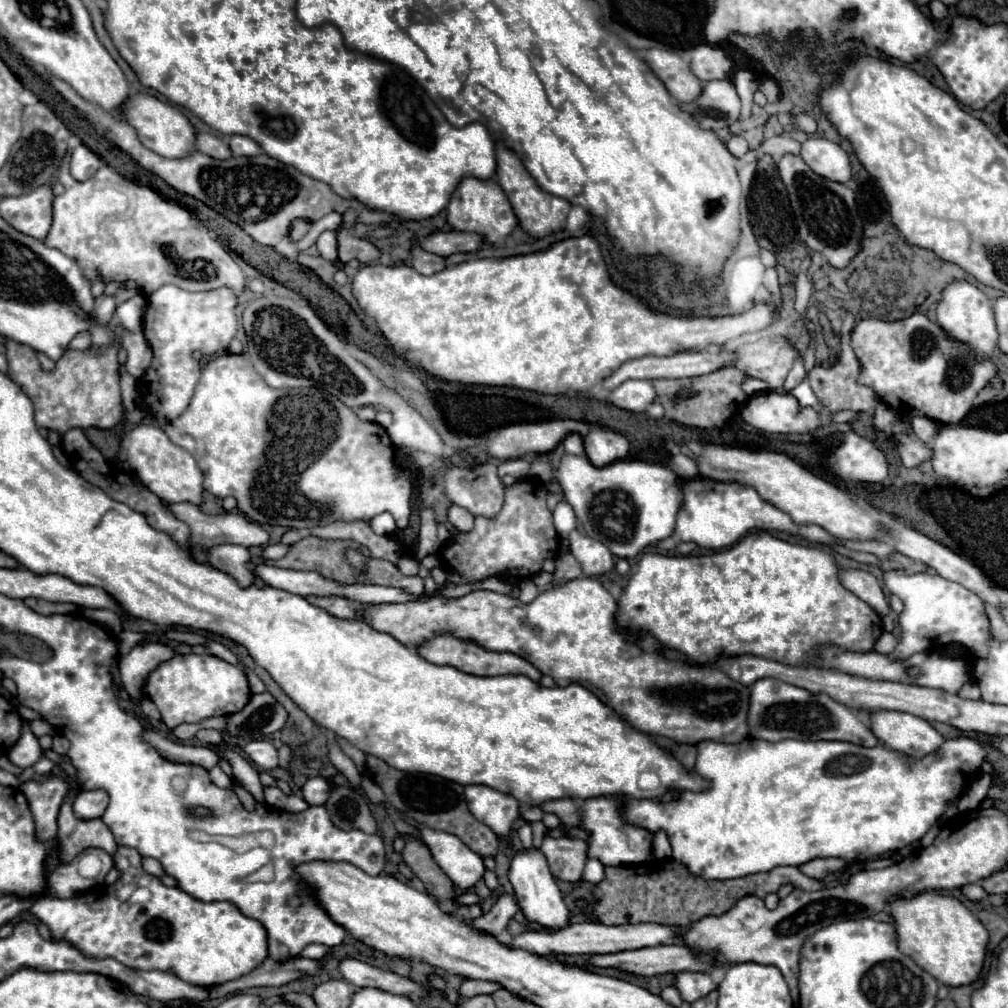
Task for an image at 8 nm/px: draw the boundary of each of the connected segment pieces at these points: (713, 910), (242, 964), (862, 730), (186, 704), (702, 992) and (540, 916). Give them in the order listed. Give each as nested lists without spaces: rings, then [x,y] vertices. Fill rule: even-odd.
[[[655,859],[655,861],[647,861],[641,865],[619,865],[619,867],[607,867],[605,869],[605,879],[597,885],[595,889],[595,901],[591,905],[593,915],[599,923],[603,925],[625,925],[625,923],[663,923],[663,925],[679,925],[679,927],[687,927],[695,921],[699,921],[701,917],[709,917],[709,915],[721,915],[727,913],[727,909],[731,909],[735,905],[735,901],[747,897],[747,895],[755,895],[765,899],[765,895],[769,893],[777,893],[777,889],[783,883],[793,883],[799,889],[805,891],[817,891],[823,887],[831,887],[831,885],[823,885],[817,879],[811,879],[807,875],[803,875],[797,867],[775,867],[767,873],[755,873],[755,875],[747,875],[747,877],[739,877],[739,879],[725,879],[725,881],[709,881],[703,877],[695,877],[687,871],[687,867],[675,859]]]
[[[123,845],[117,847],[117,851],[113,853],[113,859],[115,859],[115,869],[119,871],[119,879],[113,885],[95,887],[95,889],[89,889],[87,893],[81,893],[69,899],[43,895],[35,901],[35,905],[31,907],[31,913],[51,929],[53,941],[67,941],[69,945],[75,945],[81,953],[87,953],[87,957],[113,957],[119,963],[133,969],[167,971],[167,973],[177,975],[181,981],[187,981],[199,987],[211,987],[211,985],[239,979],[241,975],[249,973],[251,969],[255,969],[267,959],[265,927],[259,921],[245,917],[233,903],[229,901],[205,903],[187,895],[179,887],[165,887],[159,877],[149,875],[141,867],[143,857],[131,847],[123,847]],[[139,887],[147,887],[151,893],[151,899],[145,903],[129,905],[127,899]]]
[[[759,679],[751,687],[747,723],[749,723],[751,737],[759,737],[765,741],[835,739],[835,741],[849,741],[849,743],[867,745],[867,747],[873,747],[879,743],[877,737],[867,727],[867,723],[861,717],[857,717],[849,707],[833,701],[825,693],[815,695],[815,693],[809,693],[807,689],[783,683],[779,679]]]
[[[189,653],[175,655],[151,671],[143,687],[143,695],[155,703],[163,723],[173,729],[181,723],[199,723],[209,717],[237,713],[243,705],[247,705],[251,691],[241,665],[229,665],[215,655]]]
[[[679,973],[675,979],[675,989],[679,991],[683,1001],[693,1003],[705,997],[709,991],[717,989],[717,985],[709,977],[709,973]]]
[[[531,847],[531,849],[521,849],[519,853],[515,853],[511,859],[511,867],[509,867],[509,881],[515,889],[519,907],[527,919],[537,921],[537,923],[551,927],[551,929],[561,929],[561,927],[569,925],[569,909],[563,901],[563,895],[549,871],[547,859],[541,849]]]

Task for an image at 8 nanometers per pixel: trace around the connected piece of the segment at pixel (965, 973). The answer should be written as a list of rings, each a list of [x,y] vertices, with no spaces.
[[[925,891],[911,899],[895,897],[891,899],[889,907],[895,919],[899,949],[907,953],[919,967],[949,987],[971,985],[977,981],[985,963],[989,933],[963,903],[935,891]]]

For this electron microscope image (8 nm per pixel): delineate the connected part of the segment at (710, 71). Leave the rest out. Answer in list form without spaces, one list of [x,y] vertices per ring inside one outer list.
[[[703,43],[693,49],[691,55],[691,69],[701,81],[713,81],[713,79],[725,79],[729,77],[733,67],[733,61],[725,53],[721,45],[709,45]]]

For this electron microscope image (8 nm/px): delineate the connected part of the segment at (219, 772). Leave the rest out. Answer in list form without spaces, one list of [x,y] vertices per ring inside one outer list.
[[[215,765],[211,771],[209,771],[209,775],[211,775],[211,781],[217,785],[217,787],[223,787],[223,789],[233,789],[233,781],[223,773],[223,769],[219,767],[219,765]]]

